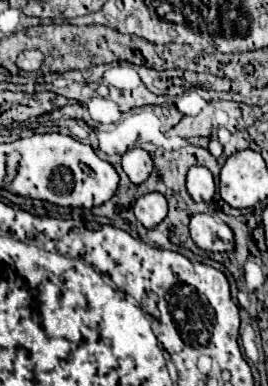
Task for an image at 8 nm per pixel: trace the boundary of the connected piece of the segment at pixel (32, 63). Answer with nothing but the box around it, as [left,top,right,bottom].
[16,50,44,72]

